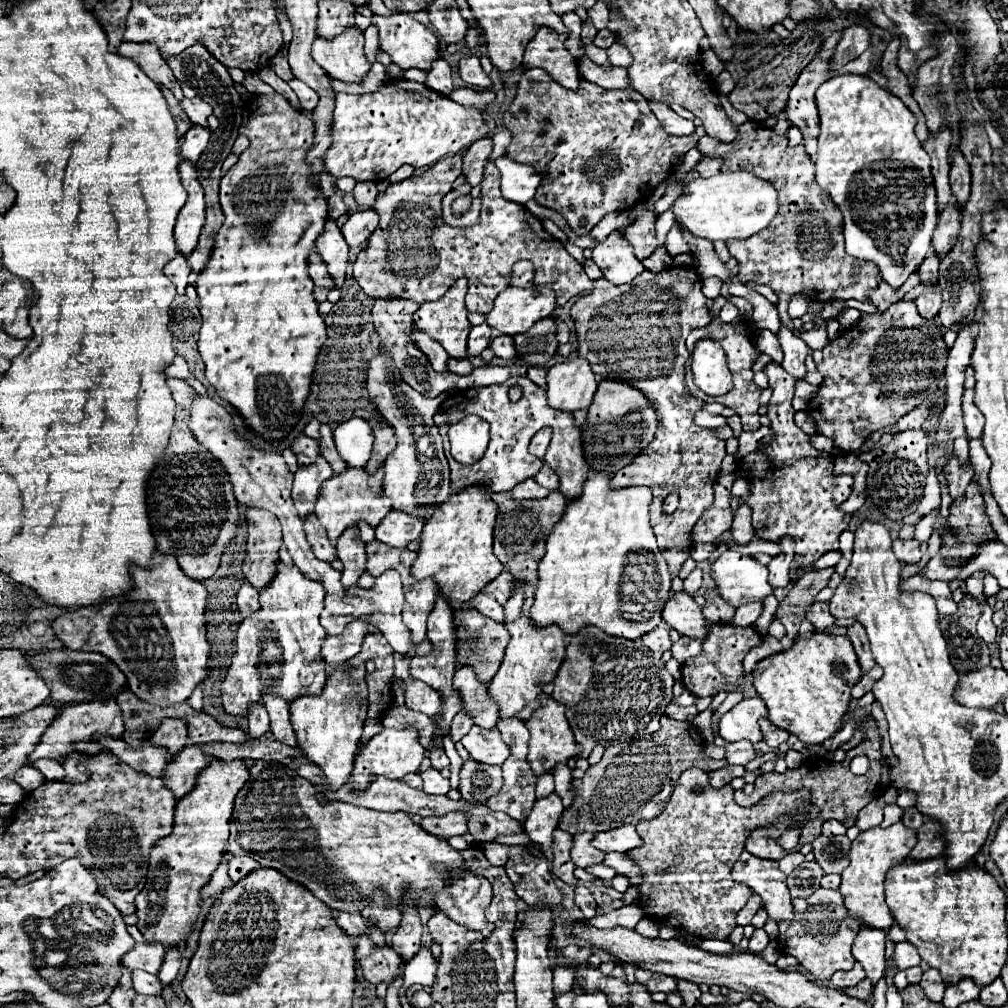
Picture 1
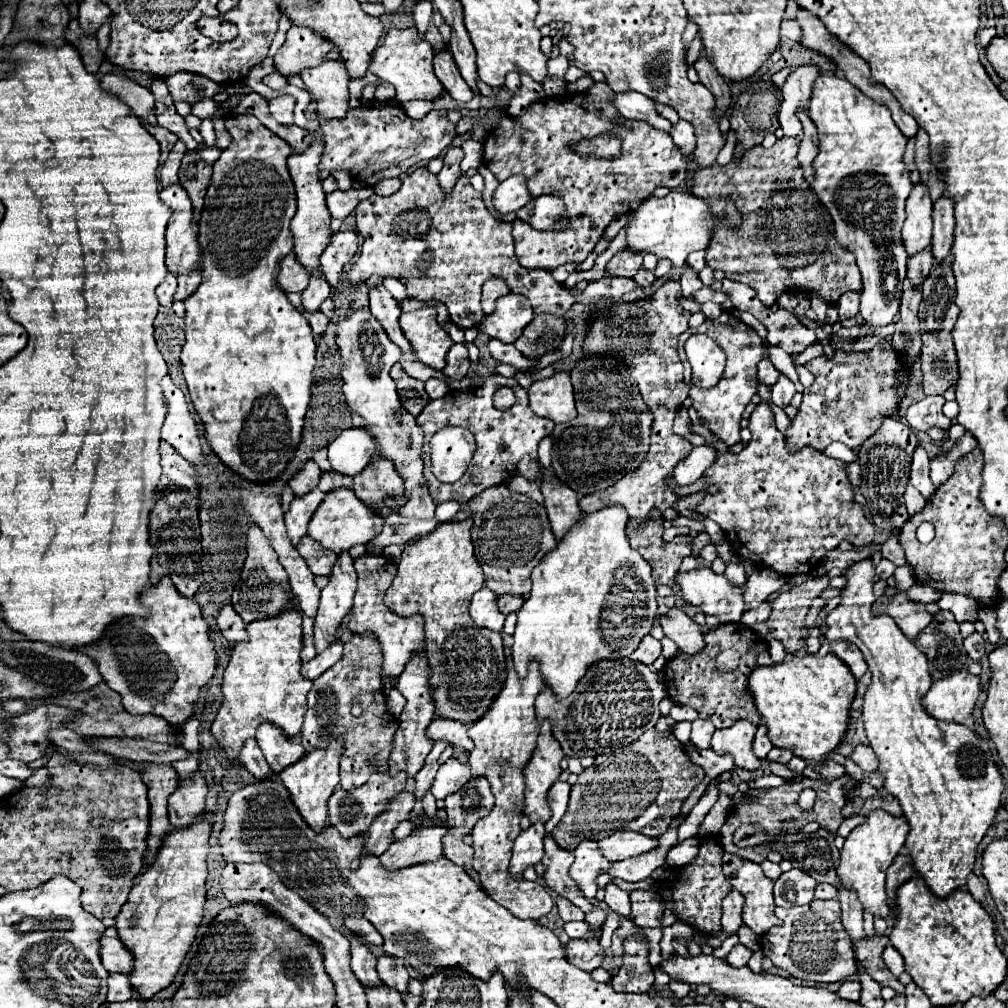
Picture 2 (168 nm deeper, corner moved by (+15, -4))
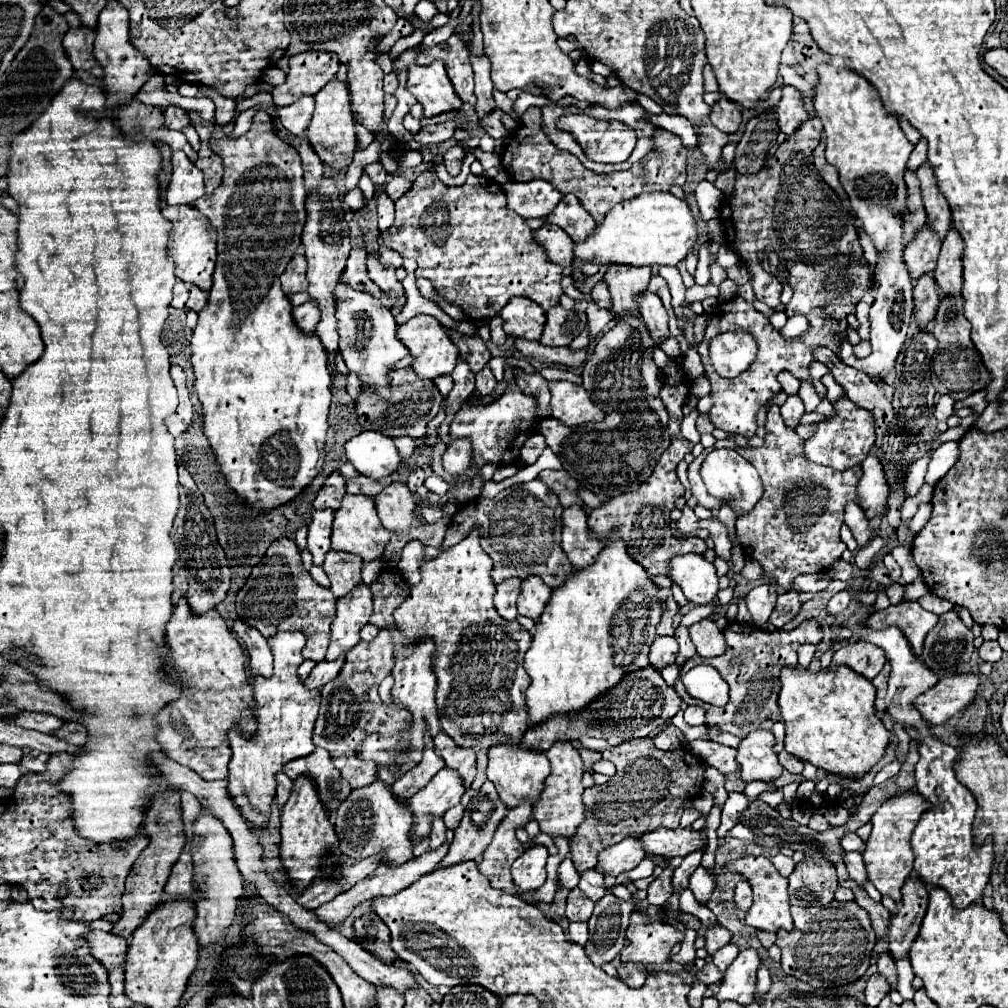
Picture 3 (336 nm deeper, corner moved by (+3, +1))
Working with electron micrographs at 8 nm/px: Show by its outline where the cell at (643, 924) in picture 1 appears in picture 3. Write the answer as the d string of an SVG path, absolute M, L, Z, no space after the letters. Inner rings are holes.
M622 963L618 965L618 977L628 983L630 987L642 987L646 977L648 977L648 971L644 965L628 965L628 963Z

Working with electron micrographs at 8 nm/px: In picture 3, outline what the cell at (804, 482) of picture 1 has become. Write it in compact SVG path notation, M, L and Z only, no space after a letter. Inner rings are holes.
M772 405L766 419L766 437L762 447L738 447L732 441L716 441L714 448L705 448L700 457L688 467L690 491L696 501L706 509L716 509L714 497L708 493L702 477L700 465L706 456L718 447L728 447L738 451L746 461L750 461L762 479L764 495L750 511L738 519L736 537L748 559L760 563L764 579L778 583L782 589L792 589L798 575L820 573L830 569L830 565L842 557L846 545L840 539L840 527L844 525L844 505L848 501L858 501L856 485L862 477L860 467L848 471L836 471L832 467L816 465L804 457L804 445L796 431L788 429L780 417L780 407Z

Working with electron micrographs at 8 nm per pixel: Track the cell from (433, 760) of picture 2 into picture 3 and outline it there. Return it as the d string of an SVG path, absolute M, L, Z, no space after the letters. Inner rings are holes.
M434 819L432 835L430 835L430 849L438 849L446 841L446 827L442 819Z

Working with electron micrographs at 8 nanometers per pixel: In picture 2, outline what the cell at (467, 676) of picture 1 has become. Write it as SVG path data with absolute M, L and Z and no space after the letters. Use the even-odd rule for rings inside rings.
M434 718L428 726L428 736L432 740L446 740L448 744L462 746L466 752L472 750L472 738L468 738L468 726L460 720Z

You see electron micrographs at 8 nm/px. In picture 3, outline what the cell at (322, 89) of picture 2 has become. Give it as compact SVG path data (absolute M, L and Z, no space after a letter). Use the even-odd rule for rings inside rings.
M332 79L316 97L316 111L314 117L306 129L306 139L312 143L312 149L320 157L324 165L328 165L334 171L344 171L352 163L356 151L356 131L354 129L354 117L350 111L350 97L346 83L340 83Z

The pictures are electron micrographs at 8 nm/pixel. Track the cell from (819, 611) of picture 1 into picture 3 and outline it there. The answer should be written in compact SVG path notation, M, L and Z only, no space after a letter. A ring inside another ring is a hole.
M840 591L840 593L836 593L836 595L830 599L830 603L828 603L828 613L830 613L830 615L838 615L838 613L842 613L842 611L848 607L848 603L850 603L850 593L848 593L848 591Z

